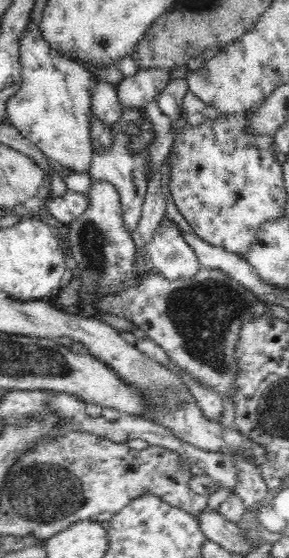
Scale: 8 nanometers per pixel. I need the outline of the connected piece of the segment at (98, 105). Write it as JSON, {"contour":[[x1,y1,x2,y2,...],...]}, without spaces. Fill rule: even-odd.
{"contour":[[94,76,93,91,91,91,91,115,97,116,105,126,112,126,121,117,123,108,117,96,115,84,111,84]]}

